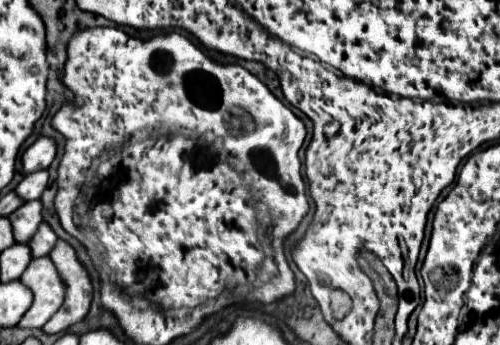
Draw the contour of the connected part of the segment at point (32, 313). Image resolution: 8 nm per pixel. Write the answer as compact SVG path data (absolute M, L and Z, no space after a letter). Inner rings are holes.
M51 256L33 258L21 280L33 290L33 304L21 318L23 328L43 328L43 324L61 308L65 300L65 282L55 268Z

